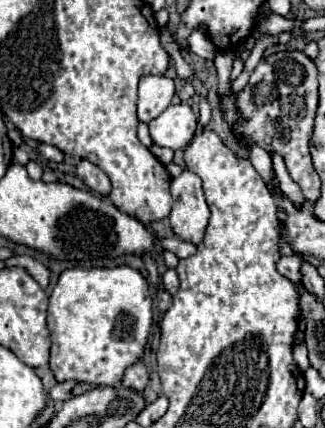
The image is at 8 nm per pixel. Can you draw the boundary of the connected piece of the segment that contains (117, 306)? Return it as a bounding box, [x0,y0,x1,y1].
[47,265,151,387]

